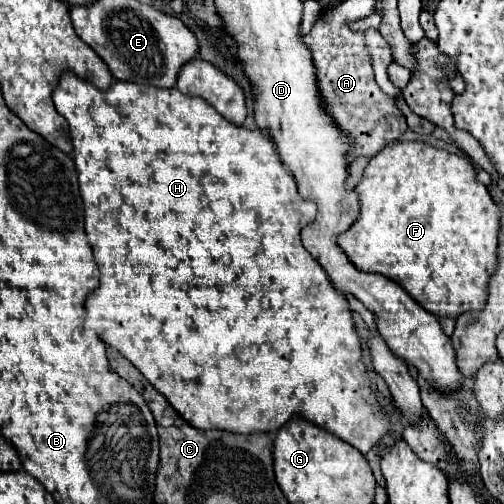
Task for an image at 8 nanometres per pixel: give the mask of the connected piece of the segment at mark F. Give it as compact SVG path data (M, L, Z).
M397 141L371 157L355 191L359 197L359 215L337 239L353 265L361 271L389 277L437 317L459 317L465 311L481 311L487 299L487 281L497 267L501 211L487 187L475 179L473 163L467 157L435 149L421 141Z

